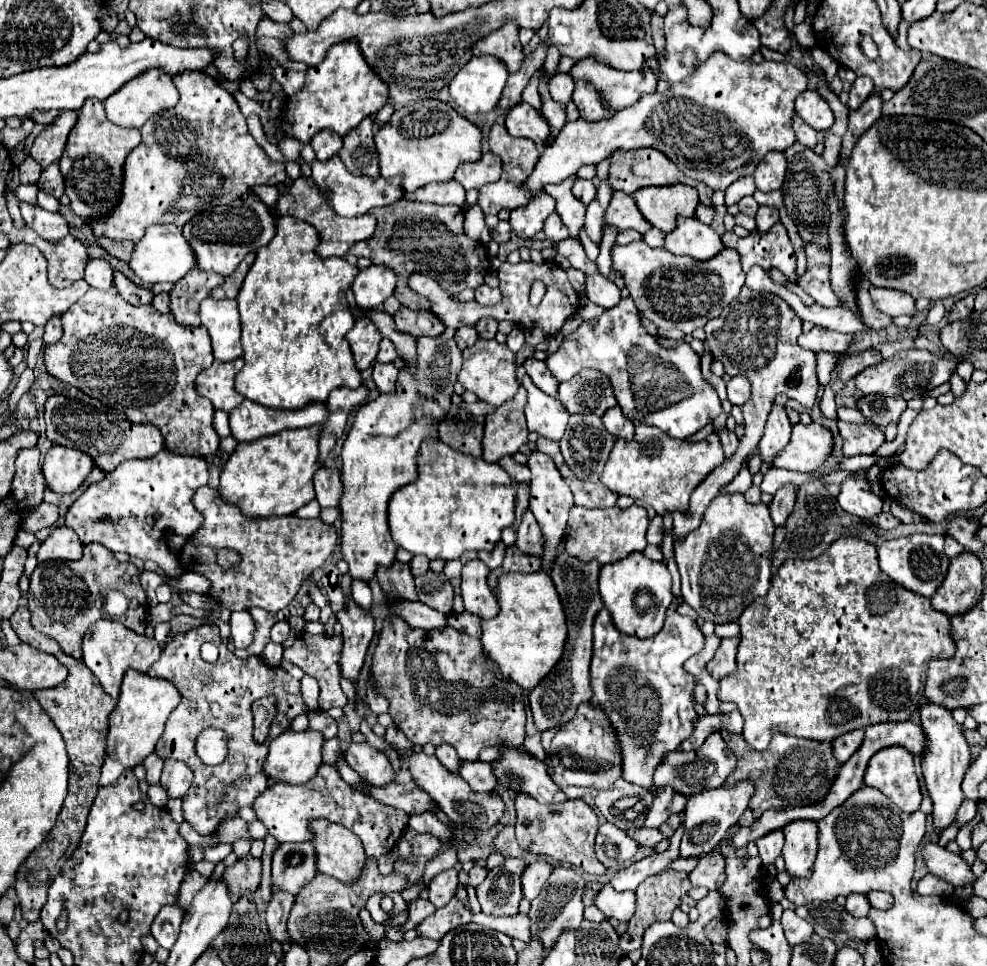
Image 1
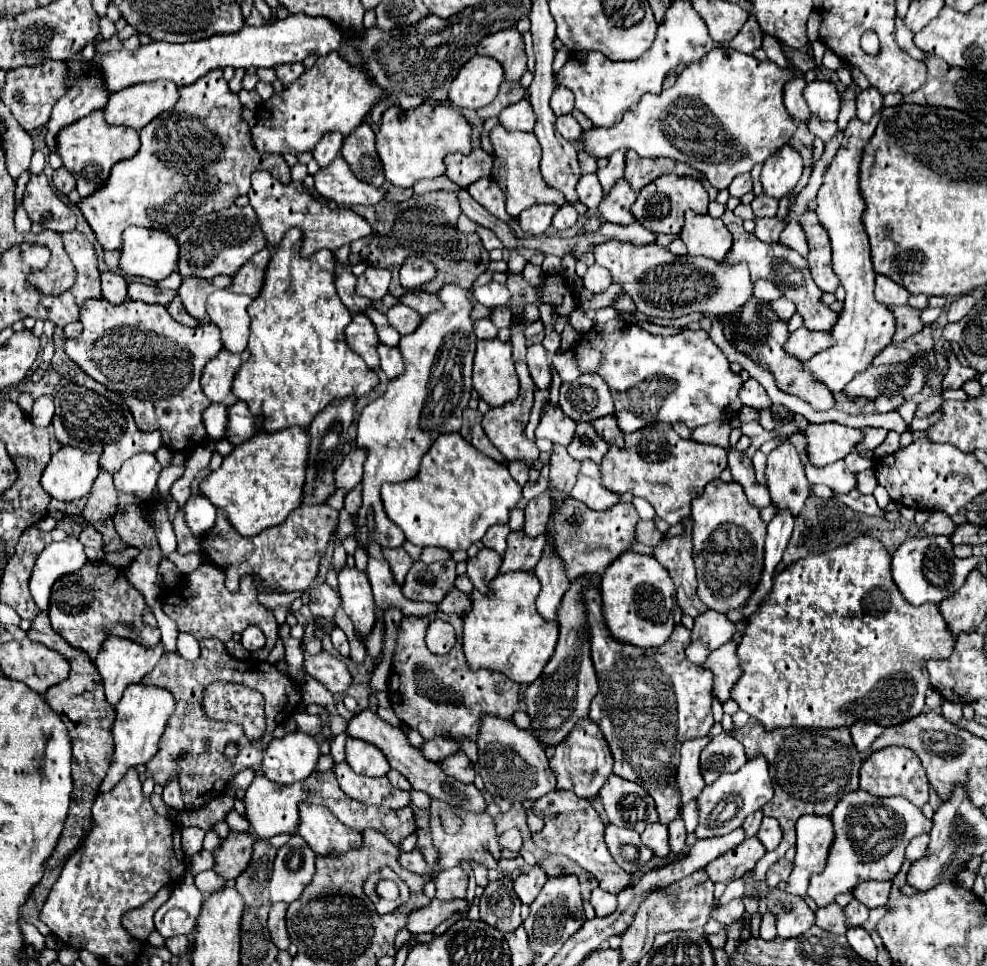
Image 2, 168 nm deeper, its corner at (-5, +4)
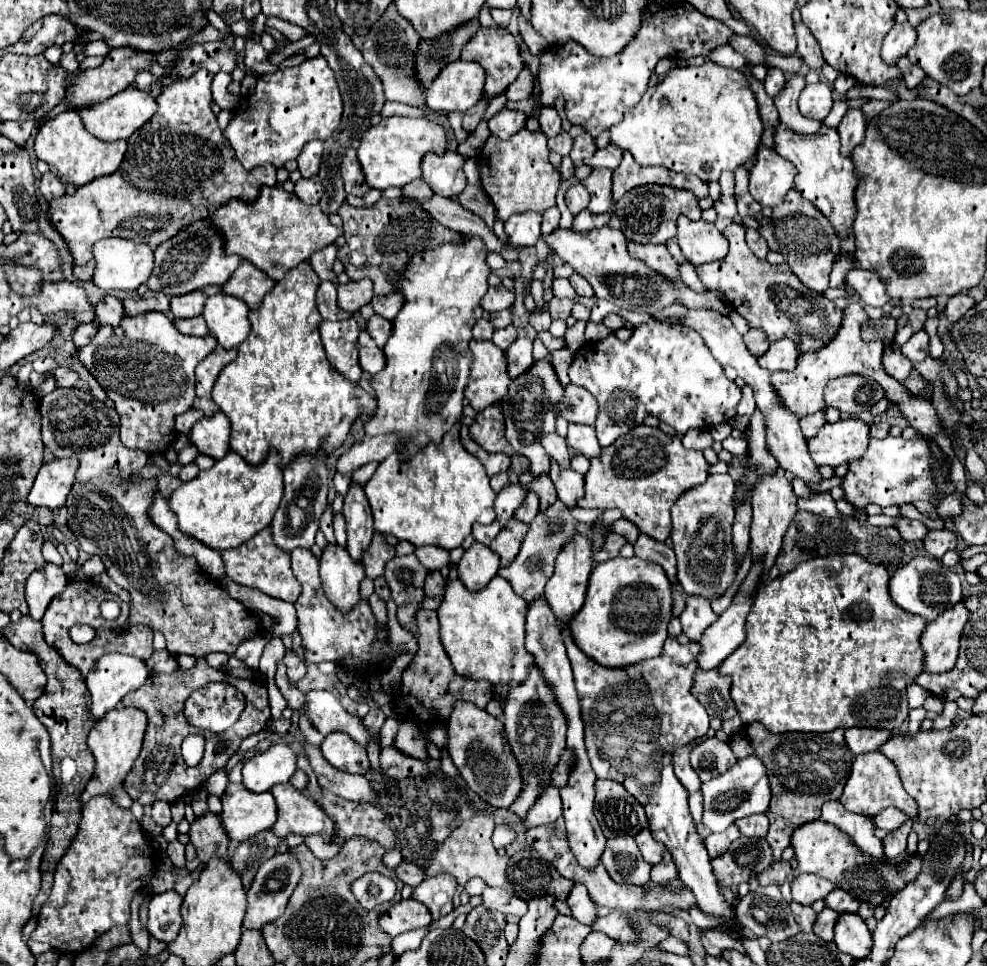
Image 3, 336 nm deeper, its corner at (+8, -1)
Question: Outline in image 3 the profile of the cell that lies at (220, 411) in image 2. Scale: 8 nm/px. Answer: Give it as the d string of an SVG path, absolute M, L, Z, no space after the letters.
M196 409L186 411L184 415L176 415L176 419L174 419L174 423L176 423L176 431L188 435L190 429L192 429L192 425L194 425L196 421L200 421L202 417L204 417L204 415L202 415L200 411L196 411Z

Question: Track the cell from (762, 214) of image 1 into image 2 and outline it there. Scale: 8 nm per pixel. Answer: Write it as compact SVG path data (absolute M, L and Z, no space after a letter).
M777 216L773 218L759 218L755 222L755 236L761 238L763 242L777 242L779 240L779 234L783 232L785 228L785 220L779 220Z

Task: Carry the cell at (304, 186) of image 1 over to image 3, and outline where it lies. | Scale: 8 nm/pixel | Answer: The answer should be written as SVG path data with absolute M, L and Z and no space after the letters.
M280 185L262 187L254 203L228 201L214 215L208 217L208 225L216 227L224 235L224 253L238 255L270 279L282 279L292 267L298 267L302 261L308 261L314 251L336 241L342 229L334 227L328 221L328 215L322 213L318 205L304 205L294 193L284 191Z

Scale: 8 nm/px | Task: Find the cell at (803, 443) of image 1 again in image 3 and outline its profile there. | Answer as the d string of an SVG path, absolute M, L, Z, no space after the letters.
M860 419L826 423L820 433L808 439L808 449L816 465L838 467L852 459L862 459L870 441L870 427Z

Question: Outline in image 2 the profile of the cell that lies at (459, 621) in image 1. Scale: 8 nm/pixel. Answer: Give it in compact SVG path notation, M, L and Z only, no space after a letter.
M455 588L455 590L451 590L451 592L443 598L443 602L441 602L437 608L439 608L441 612L445 612L445 614L465 616L465 614L469 612L469 608L471 608L471 598Z

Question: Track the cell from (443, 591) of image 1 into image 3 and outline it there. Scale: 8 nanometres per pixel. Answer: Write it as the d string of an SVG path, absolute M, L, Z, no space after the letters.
M416 555L394 557L386 563L384 577L392 589L392 599L398 607L406 603L422 603L426 573L428 571L422 567Z

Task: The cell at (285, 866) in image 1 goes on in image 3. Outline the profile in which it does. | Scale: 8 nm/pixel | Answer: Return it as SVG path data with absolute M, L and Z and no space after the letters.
M290 853L274 855L266 863L262 863L248 889L248 911L246 911L246 919L244 919L244 929L262 929L266 923L276 921L284 913L286 903L288 903L294 887L300 881L300 873L302 873L300 865L298 865L296 857L292 857Z

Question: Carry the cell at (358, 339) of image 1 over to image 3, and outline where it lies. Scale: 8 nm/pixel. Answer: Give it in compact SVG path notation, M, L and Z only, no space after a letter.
M354 317L344 321L322 321L318 331L330 365L348 381L356 383L362 375L356 349L360 323Z

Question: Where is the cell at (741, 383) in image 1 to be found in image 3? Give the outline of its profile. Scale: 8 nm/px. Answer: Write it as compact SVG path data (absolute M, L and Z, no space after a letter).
M744 385L744 387L742 387L742 401L738 403L736 411L738 411L738 415L746 415L746 417L750 417L754 409L756 409L756 403L754 403L754 393L752 393L752 387Z

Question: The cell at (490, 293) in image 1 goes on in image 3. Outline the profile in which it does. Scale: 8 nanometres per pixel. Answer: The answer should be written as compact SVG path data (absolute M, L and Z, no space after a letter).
M500 285L500 287L490 287L480 303L486 311L502 311L502 309L510 309L514 305L514 299L516 299L514 291Z

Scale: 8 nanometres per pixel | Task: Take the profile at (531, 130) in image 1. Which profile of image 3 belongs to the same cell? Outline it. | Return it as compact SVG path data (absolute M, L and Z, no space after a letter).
M502 109L492 119L488 119L488 129L498 139L510 139L516 131L526 127L526 115L520 111Z

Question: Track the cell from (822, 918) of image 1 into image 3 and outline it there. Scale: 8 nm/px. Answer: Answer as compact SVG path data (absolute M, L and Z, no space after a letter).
M796 901L790 903L790 909L792 909L794 919L796 919L796 923L800 925L800 929L802 929L804 933L810 933L810 931L812 931L812 925L814 925L814 921L816 921L814 909L812 909L812 907L804 907L804 905L796 903Z

